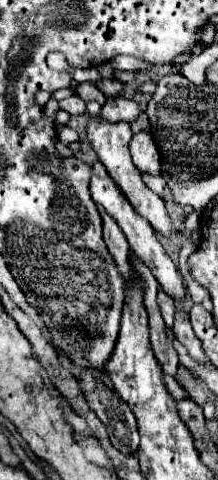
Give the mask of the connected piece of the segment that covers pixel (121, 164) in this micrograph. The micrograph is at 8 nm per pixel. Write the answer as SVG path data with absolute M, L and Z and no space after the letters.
M91 116L89 118L89 124L87 124L87 138L99 158L99 162L107 168L109 176L115 180L115 184L123 190L123 194L127 196L127 200L131 202L131 206L143 216L149 220L149 224L155 228L155 232L163 234L163 236L171 236L173 234L173 224L171 224L171 218L165 210L165 204L163 200L151 192L143 180L141 180L141 172L135 168L135 164L131 162L131 156L129 156L129 140L131 140L133 132L129 128L127 122L105 122L101 116Z

